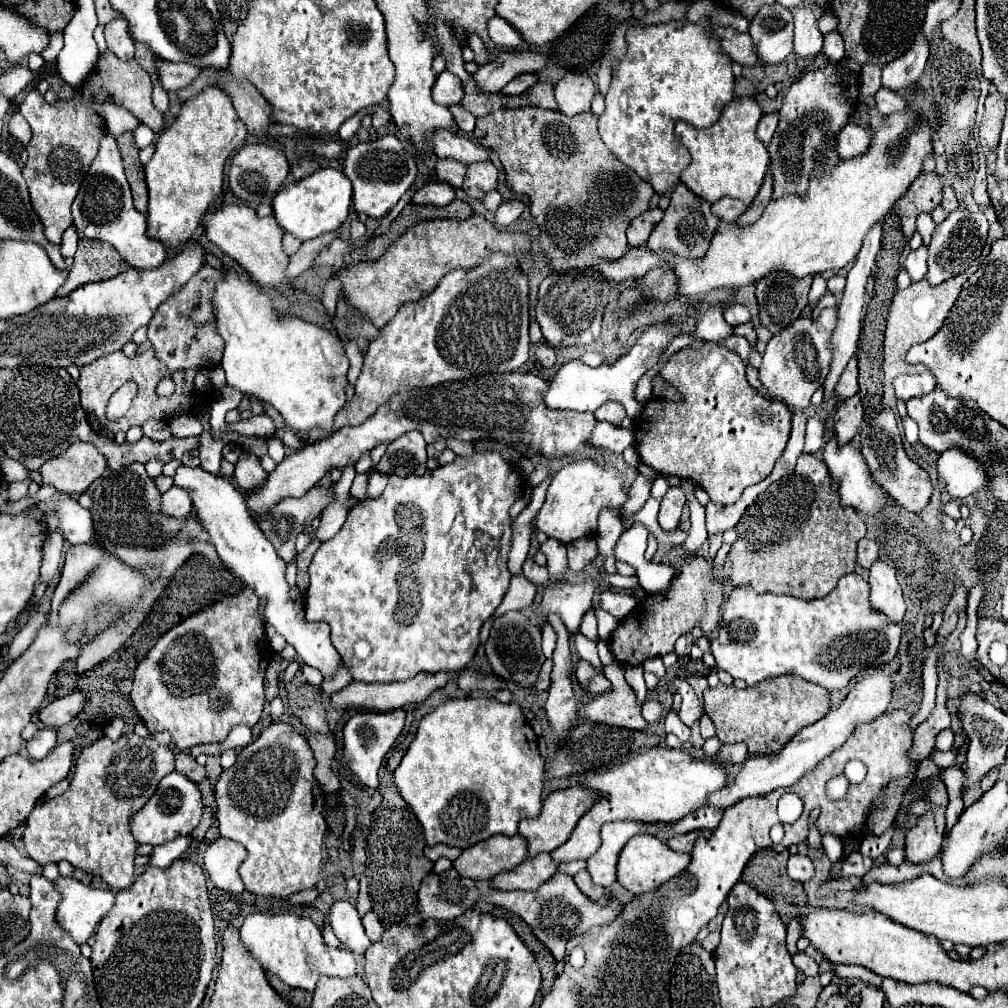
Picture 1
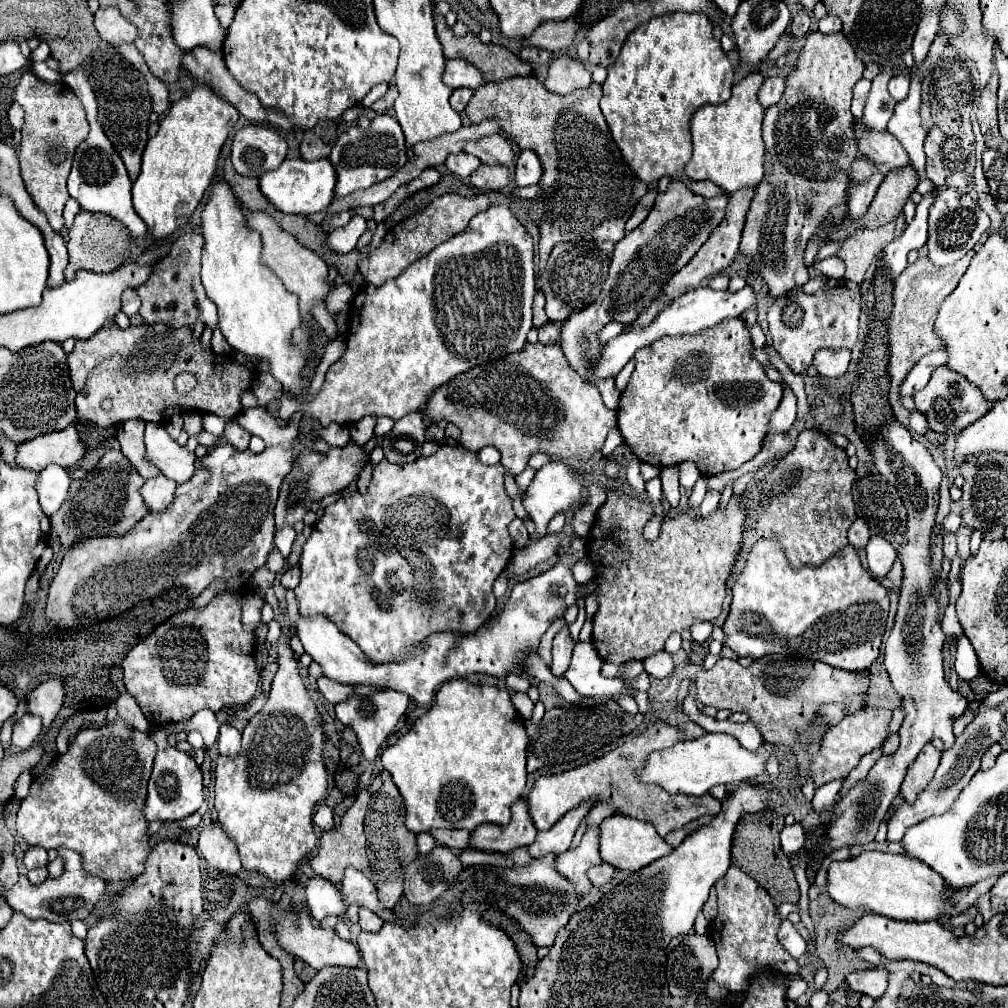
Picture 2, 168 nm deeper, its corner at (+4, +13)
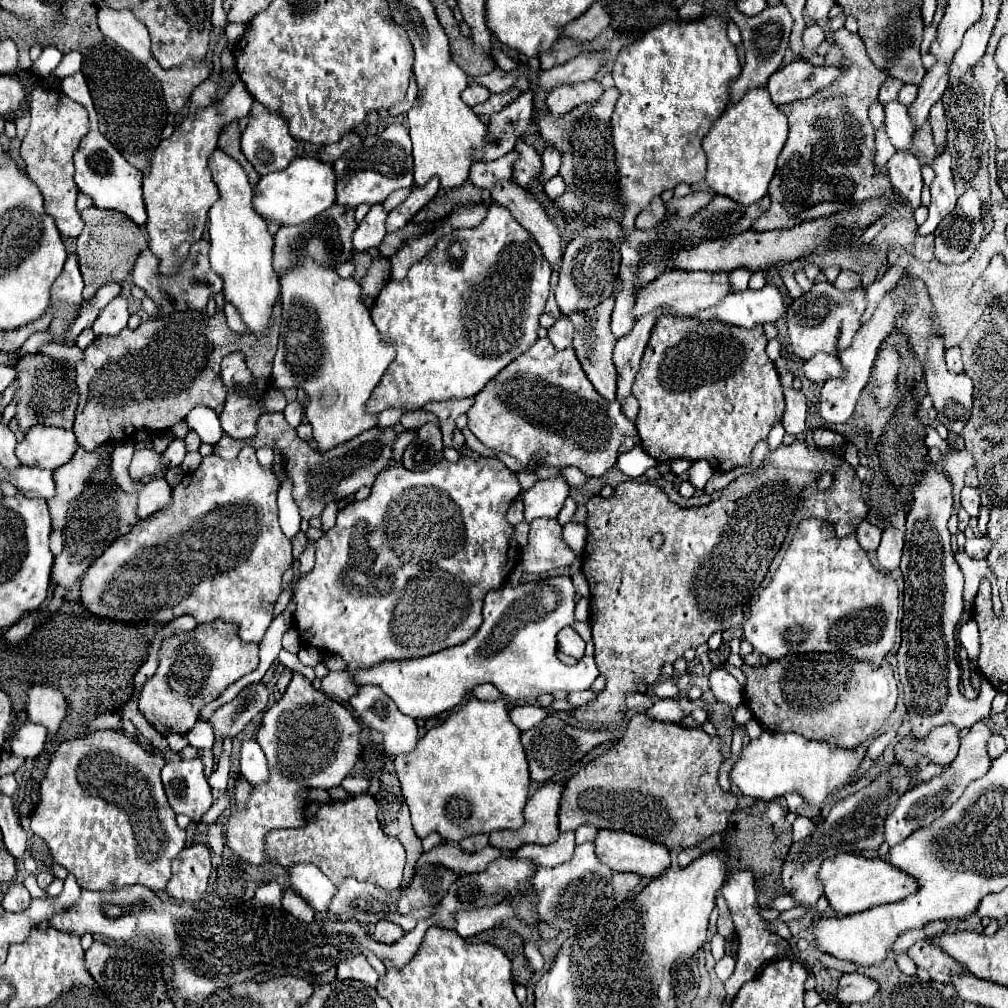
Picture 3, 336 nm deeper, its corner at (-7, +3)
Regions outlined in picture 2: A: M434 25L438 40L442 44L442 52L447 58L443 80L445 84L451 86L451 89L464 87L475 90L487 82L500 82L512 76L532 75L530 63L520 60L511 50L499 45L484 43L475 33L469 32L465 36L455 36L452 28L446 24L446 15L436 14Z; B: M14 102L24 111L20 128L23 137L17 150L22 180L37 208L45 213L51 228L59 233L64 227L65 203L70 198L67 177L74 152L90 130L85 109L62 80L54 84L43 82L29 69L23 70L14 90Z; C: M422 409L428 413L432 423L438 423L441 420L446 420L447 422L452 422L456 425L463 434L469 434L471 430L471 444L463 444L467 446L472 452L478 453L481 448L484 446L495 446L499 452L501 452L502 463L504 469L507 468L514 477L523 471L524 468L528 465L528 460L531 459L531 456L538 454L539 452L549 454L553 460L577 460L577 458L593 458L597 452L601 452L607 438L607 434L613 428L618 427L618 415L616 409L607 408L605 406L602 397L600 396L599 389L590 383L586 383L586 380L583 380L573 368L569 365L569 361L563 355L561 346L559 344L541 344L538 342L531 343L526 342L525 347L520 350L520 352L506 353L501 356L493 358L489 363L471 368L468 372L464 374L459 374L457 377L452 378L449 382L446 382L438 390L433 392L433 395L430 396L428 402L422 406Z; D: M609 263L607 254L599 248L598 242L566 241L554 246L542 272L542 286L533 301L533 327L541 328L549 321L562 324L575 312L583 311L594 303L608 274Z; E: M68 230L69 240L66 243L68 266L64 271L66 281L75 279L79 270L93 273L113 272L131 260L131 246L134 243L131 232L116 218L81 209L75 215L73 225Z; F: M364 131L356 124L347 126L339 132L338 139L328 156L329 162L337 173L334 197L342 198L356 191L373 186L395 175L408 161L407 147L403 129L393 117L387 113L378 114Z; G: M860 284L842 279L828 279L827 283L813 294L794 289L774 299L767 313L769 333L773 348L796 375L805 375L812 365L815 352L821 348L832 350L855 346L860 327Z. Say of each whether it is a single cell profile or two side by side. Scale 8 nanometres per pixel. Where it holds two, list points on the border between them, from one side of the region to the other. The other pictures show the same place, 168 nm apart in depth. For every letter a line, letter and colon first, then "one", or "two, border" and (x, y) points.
A: two, border (447, 58), (466, 59), (482, 73), (485, 82)
B: one
C: one
D: two, border (541, 289), (545, 299), (545, 313), (549, 320)
E: one
F: one
G: one

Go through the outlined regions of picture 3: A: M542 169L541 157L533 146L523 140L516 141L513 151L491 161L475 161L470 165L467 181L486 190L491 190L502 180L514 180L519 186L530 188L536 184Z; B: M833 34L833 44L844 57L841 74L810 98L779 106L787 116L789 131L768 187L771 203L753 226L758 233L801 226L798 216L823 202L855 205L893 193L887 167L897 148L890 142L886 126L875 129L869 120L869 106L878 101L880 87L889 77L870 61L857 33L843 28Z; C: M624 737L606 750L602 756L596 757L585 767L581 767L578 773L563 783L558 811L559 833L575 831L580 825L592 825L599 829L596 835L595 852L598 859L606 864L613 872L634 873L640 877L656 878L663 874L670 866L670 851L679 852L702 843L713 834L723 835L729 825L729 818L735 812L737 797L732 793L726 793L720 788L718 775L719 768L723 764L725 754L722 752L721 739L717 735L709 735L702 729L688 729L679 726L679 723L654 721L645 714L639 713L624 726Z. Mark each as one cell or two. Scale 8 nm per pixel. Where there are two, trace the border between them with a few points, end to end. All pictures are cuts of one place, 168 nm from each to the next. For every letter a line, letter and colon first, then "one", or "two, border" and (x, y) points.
A: two, border (513, 151), (517, 154), (517, 157), (512, 165), (511, 178)
B: two, border (875, 129), (872, 162), (874, 169), (880, 175), (886, 175)
C: two, border (599, 829), (607, 828), (630, 831), (657, 843), (662, 843), (669, 851)

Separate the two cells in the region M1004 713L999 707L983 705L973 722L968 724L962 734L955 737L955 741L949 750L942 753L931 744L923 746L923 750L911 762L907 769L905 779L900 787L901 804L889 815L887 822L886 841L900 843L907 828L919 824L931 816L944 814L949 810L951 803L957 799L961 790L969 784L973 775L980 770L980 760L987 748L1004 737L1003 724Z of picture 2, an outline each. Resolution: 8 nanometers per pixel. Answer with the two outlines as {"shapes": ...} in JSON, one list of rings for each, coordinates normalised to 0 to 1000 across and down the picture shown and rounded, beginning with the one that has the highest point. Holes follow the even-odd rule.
{"shapes":[[[[975,699],[965,716],[960,718],[954,728],[947,731],[947,735],[941,744],[934,747],[933,758],[928,764],[928,769],[924,772],[920,781],[909,790],[908,794],[894,794],[894,798],[890,803],[886,803],[886,807],[882,809],[880,815],[879,834],[893,836],[900,821],[912,817],[915,813],[919,813],[924,810],[937,808],[941,804],[943,797],[949,793],[953,784],[961,778],[965,769],[972,764],[972,754],[979,742],[996,731],[995,718],[996,707],[991,701],[980,701]]],[[[924,736],[916,740],[913,748],[904,756],[894,778],[893,787],[896,793],[905,796],[920,781],[933,758],[933,752],[934,746]]]]}

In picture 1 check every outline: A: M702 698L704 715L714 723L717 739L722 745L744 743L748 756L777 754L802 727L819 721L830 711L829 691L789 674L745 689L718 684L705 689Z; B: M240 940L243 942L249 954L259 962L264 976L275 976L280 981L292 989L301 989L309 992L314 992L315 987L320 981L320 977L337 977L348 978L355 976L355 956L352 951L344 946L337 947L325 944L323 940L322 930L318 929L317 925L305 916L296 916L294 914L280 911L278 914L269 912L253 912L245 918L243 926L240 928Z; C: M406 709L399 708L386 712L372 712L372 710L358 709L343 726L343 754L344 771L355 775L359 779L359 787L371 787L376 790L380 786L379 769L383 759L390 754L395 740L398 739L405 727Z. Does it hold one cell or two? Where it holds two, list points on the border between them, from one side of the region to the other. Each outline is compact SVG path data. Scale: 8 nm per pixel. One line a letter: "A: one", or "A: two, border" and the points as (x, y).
A: one
B: one
C: one

